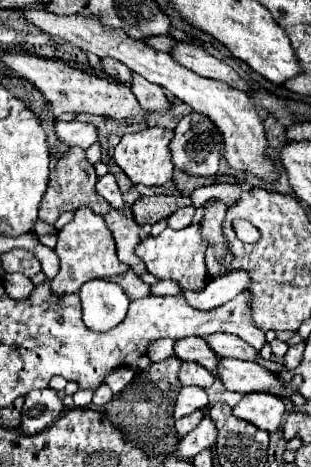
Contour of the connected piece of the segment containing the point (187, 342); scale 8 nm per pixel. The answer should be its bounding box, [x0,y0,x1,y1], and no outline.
[176,336,220,376]

